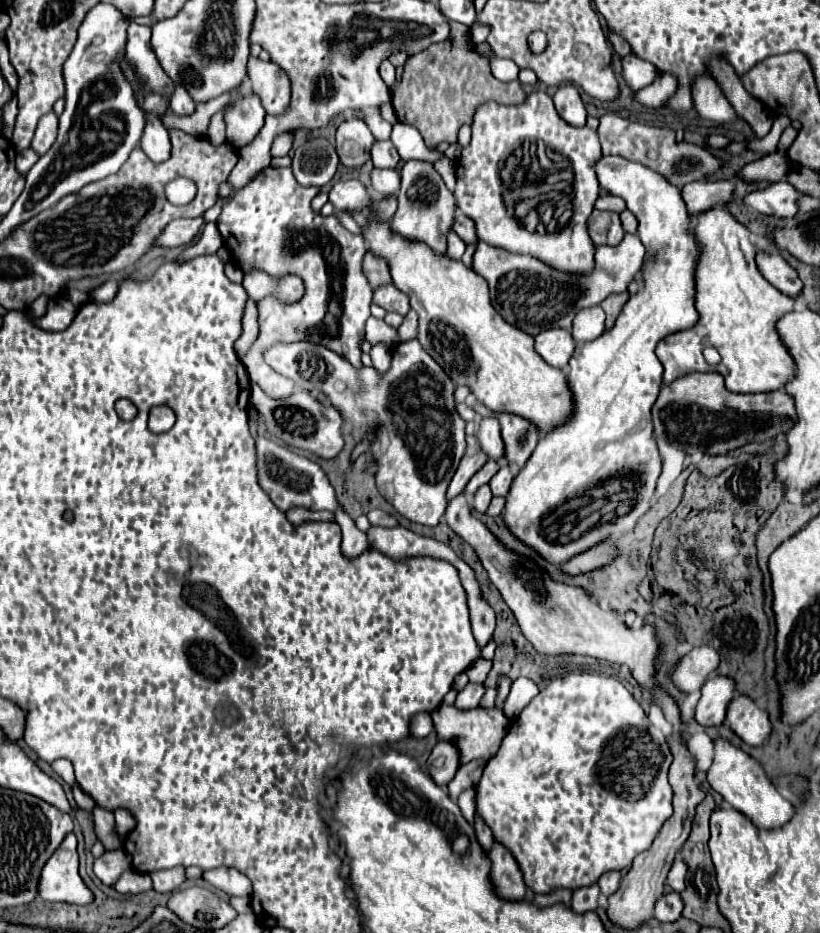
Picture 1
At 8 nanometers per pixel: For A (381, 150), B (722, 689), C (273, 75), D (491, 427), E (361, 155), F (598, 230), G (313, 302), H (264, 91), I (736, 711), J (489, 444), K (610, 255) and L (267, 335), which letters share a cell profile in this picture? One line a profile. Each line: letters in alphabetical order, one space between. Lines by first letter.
A
B
C H
D J
E
F
G L
I
K

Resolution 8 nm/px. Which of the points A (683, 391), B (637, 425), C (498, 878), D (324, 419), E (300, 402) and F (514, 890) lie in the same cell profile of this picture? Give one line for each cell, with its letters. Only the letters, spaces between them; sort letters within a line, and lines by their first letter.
A
B
C F
D E

